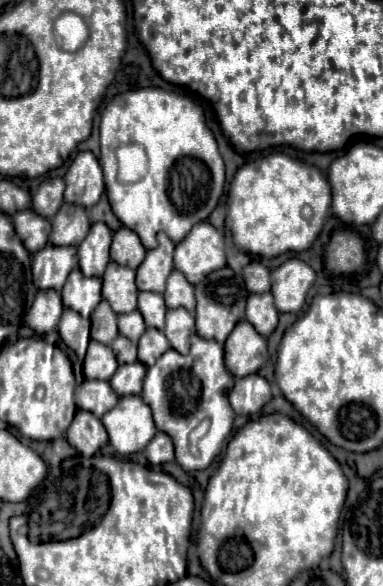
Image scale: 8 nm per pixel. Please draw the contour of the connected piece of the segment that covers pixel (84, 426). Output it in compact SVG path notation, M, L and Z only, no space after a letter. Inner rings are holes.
M88 410L76 412L76 416L66 432L66 438L68 438L70 446L74 446L82 456L96 454L108 442L108 434L106 434L102 420L92 416L92 412L88 412Z

